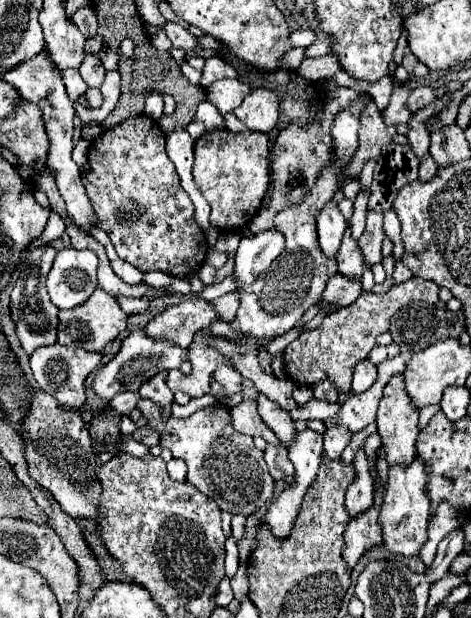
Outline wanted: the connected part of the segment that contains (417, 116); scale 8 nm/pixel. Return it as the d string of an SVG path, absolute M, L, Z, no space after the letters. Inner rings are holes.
M446 92L442 98L431 103L429 106L425 106L423 110L415 112L415 114L411 116L411 120L407 122L409 132L407 132L405 136L407 136L413 152L417 154L417 158L427 156L427 152L429 152L429 132L427 132L427 128L425 128L425 120L427 120L433 112L445 107L445 104L450 101L451 93Z

